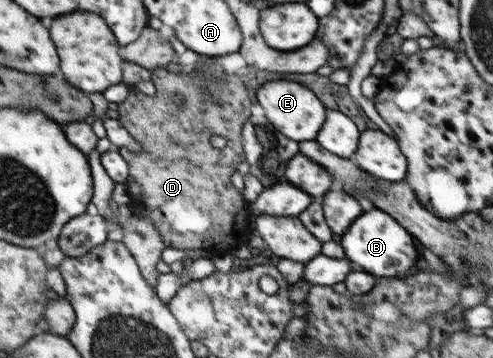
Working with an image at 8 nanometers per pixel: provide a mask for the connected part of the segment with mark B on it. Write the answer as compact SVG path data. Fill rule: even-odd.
M374 208L360 214L341 237L340 243L346 251L346 258L358 263L357 268L375 274L378 278L400 277L422 266L416 239L384 210Z

